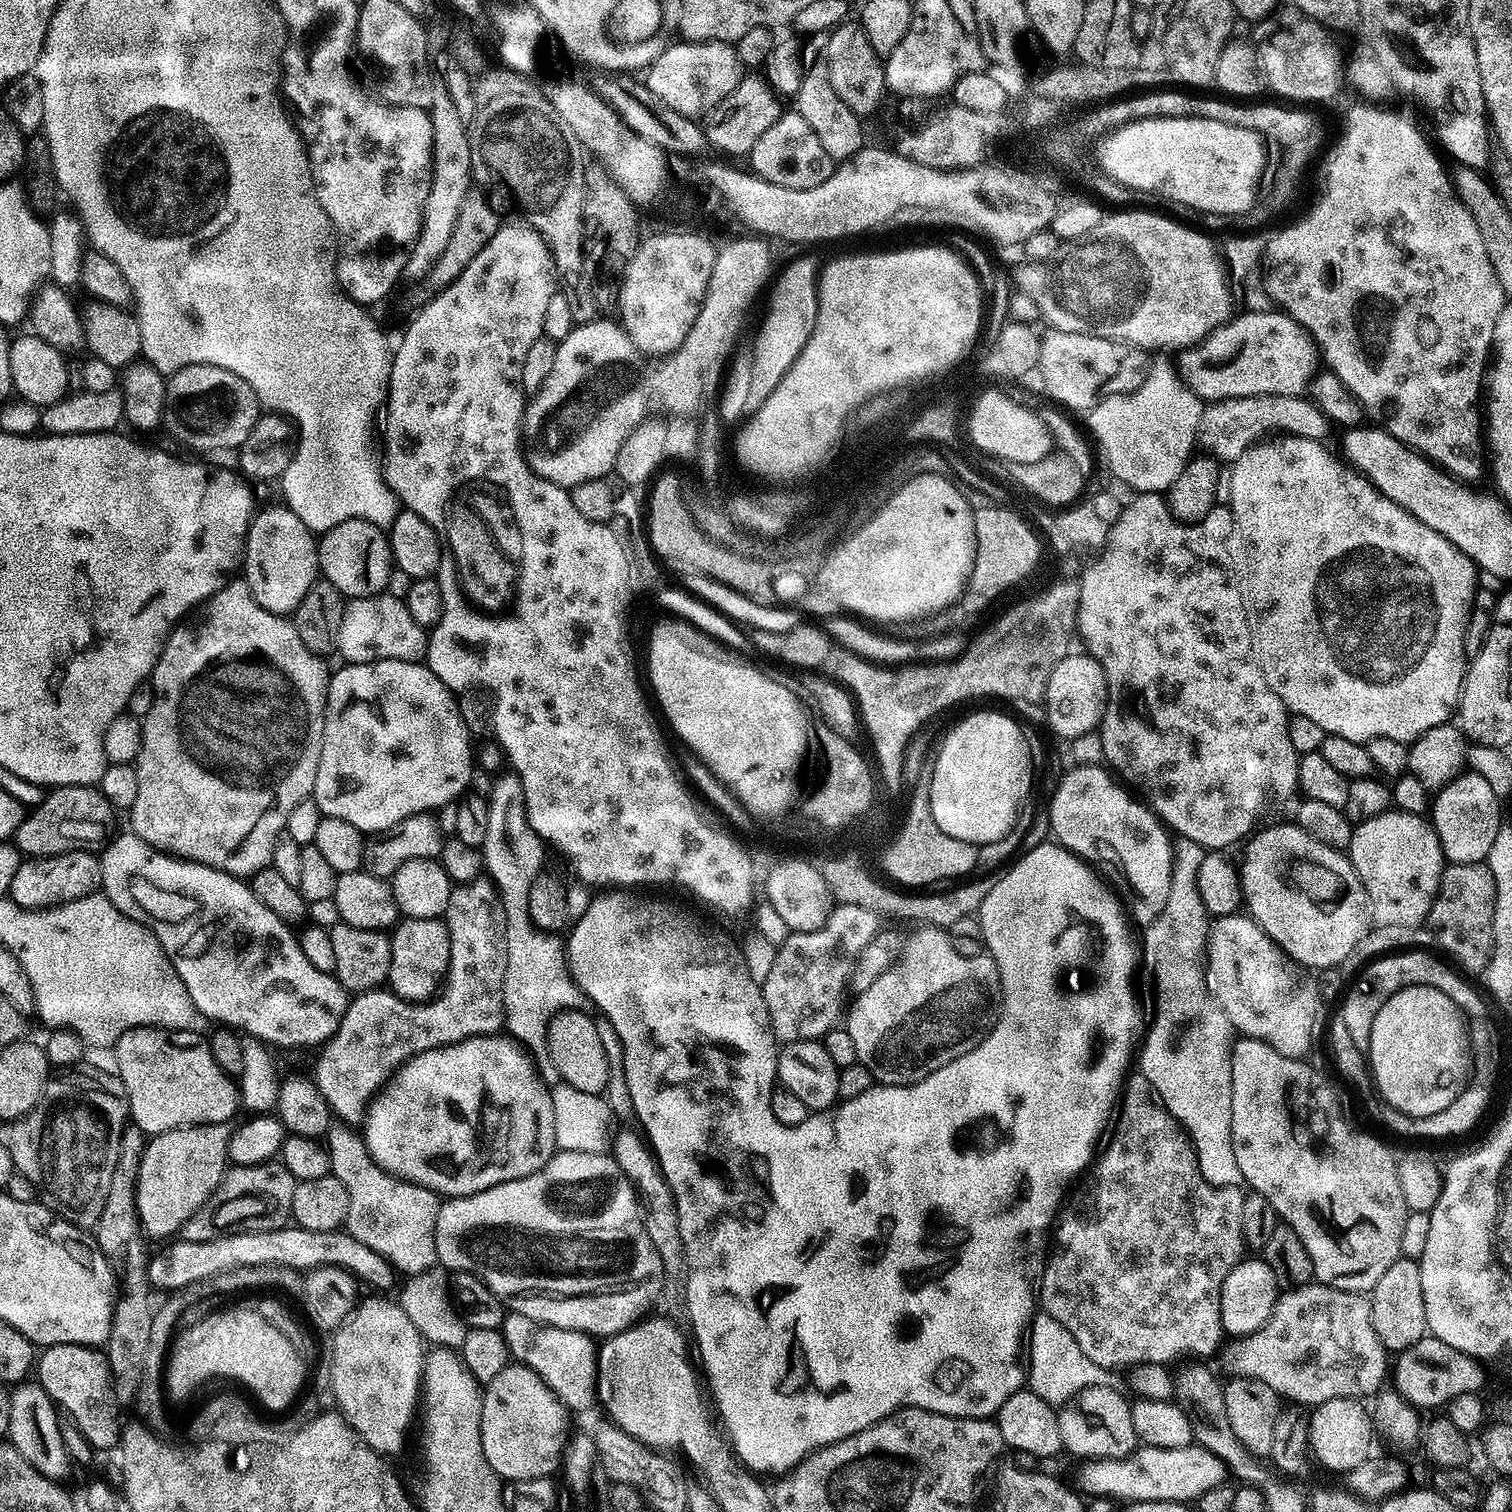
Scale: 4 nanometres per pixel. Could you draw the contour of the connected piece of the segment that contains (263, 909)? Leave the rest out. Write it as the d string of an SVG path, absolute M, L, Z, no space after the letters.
M125 830L121 836L115 836L113 835L103 845L98 856L100 861L100 888L103 895L107 896L110 902L114 902L114 906L118 910L122 910L122 914L134 918L138 923L144 924L152 930L158 938L162 950L166 950L174 970L178 970L178 978L182 978L186 990L190 990L190 998L194 998L194 1006L198 1006L198 1010L202 1010L206 1019L215 1022L217 1025L227 1026L232 1030L242 1030L243 1035L253 1036L254 1039L263 1041L268 1046L277 1044L280 1048L304 1048L307 1044L319 1046L336 1033L348 1009L350 993L337 982L331 971L323 972L322 969L315 968L312 965L312 960L304 953L303 946L296 941L295 934L288 929L291 927L282 918L278 918L278 914L274 914L274 910L265 906L252 893L251 887L241 877L231 876L228 872L218 871L217 868L211 868L205 864L196 864L193 860L182 860L179 856L161 852L154 845L147 844L142 838L138 838L135 832L131 830Z

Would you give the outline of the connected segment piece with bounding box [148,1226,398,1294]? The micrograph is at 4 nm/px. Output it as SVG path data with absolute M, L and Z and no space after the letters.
M295 1226L275 1228L269 1232L234 1232L221 1234L215 1240L190 1242L177 1239L169 1248L153 1255L148 1262L148 1282L153 1289L165 1288L165 1293L210 1279L238 1267L278 1267L295 1268L305 1273L314 1268L341 1268L355 1276L361 1285L369 1284L372 1290L388 1290L396 1284L398 1274L388 1260L379 1256L363 1242L350 1235L347 1230L327 1232L326 1230L306 1230Z

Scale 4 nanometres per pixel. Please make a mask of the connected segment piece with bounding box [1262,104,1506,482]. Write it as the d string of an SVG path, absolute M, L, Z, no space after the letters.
M1356 104L1344 116L1344 129L1340 132L1340 137L1332 144L1332 149L1328 153L1325 151L1324 165L1320 168L1320 197L1312 204L1312 209L1305 214L1301 220L1296 220L1293 224L1288 224L1285 228L1280 228L1272 237L1267 237L1264 245L1264 258L1262 261L1262 275L1264 277L1264 288L1268 292L1268 299L1277 309L1283 310L1292 320L1296 320L1312 337L1312 341L1316 343L1319 355L1326 363L1327 371L1333 372L1340 381L1345 384L1350 390L1350 394L1360 403L1363 408L1365 417L1373 425L1379 426L1385 432L1390 433L1398 442L1402 442L1408 448L1412 448L1417 455L1431 461L1436 468L1443 470L1448 476L1455 478L1460 482L1471 482L1476 480L1480 475L1485 475L1486 472L1486 436L1482 431L1482 389L1486 384L1486 369L1490 364L1490 353L1494 348L1496 339L1496 327L1500 315L1503 314L1506 307L1506 297L1502 288L1502 282L1498 280L1498 274L1492 265L1492 258L1486 248L1484 235L1478 226L1475 217L1472 216L1471 210L1460 200L1460 195L1457 192L1457 185L1454 183L1453 177L1448 177L1448 168L1444 165L1445 157L1438 151L1437 145L1424 137L1424 132L1407 116L1404 112L1395 112L1392 108L1375 108L1372 104Z

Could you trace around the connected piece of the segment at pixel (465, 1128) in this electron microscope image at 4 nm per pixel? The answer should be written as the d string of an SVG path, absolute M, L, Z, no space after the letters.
M500 1034L475 1036L470 1040L451 1044L446 1048L435 1048L412 1057L397 1071L391 1083L383 1089L382 1095L369 1105L368 1115L362 1126L362 1137L369 1154L372 1155L378 1166L397 1176L428 1187L431 1191L446 1198L469 1196L486 1190L490 1186L498 1186L502 1182L526 1178L537 1172L557 1151L556 1135L554 1134L554 1102L549 1085L545 1084L536 1072L536 1066L532 1063L528 1053L523 1051L515 1040L505 1038Z

